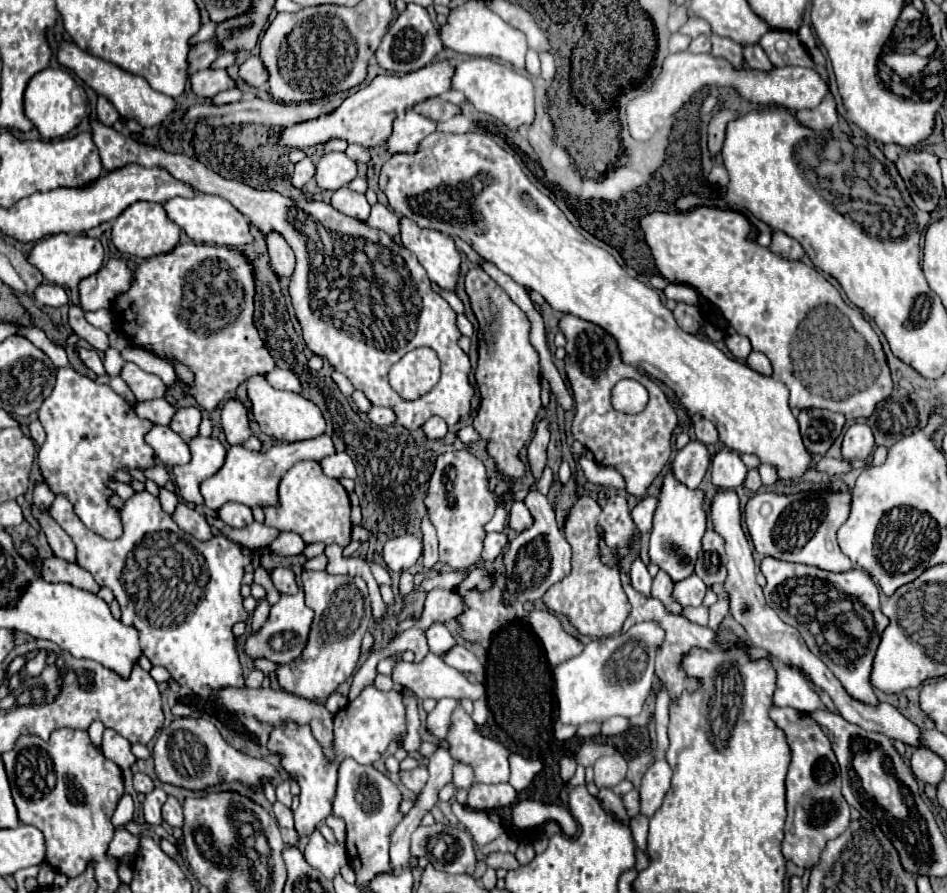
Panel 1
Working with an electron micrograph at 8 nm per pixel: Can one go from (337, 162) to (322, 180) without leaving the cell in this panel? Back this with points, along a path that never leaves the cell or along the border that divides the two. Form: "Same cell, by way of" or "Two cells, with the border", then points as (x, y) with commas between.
Same cell, by way of (332, 172)

